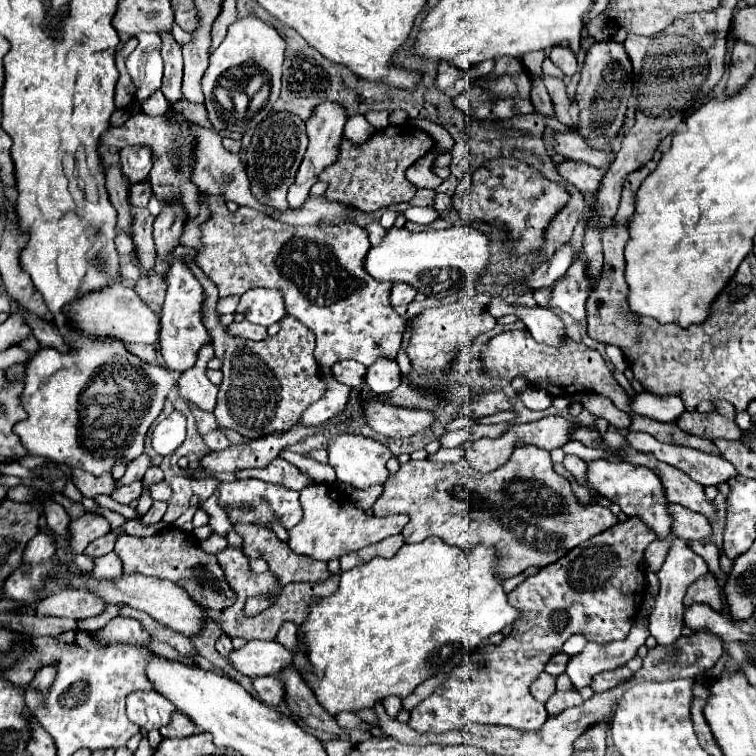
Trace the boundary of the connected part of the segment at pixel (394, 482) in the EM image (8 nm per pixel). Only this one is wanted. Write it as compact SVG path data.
M530 444L514 448L508 462L488 474L470 470L466 460L446 464L426 458L400 464L400 470L390 474L384 492L372 504L372 514L408 514L410 522L402 530L406 542L438 536L466 552L476 542L496 544L504 554L498 566L502 578L516 576L528 566L548 566L568 550L618 524L608 508L580 504L570 482L554 472L550 452Z

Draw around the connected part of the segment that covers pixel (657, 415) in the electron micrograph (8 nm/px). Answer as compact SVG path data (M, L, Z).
M640 392L632 398L632 410L658 422L674 424L676 418L680 418L680 414L686 410L686 406L678 396L654 396L650 392Z

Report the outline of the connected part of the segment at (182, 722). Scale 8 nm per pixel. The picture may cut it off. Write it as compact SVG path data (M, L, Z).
M174 714L172 722L162 730L160 728L160 734L164 738L184 738L184 736L192 736L194 732L198 732L198 728L194 728L194 722L190 722L190 718L186 718L184 714Z

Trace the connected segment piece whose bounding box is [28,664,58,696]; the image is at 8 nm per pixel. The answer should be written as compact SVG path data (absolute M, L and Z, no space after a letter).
M50 664L50 666L42 666L36 674L34 674L34 680L28 684L30 688L34 688L36 692L40 692L42 696L46 696L50 692L50 686L54 684L54 678L56 678L56 664Z

